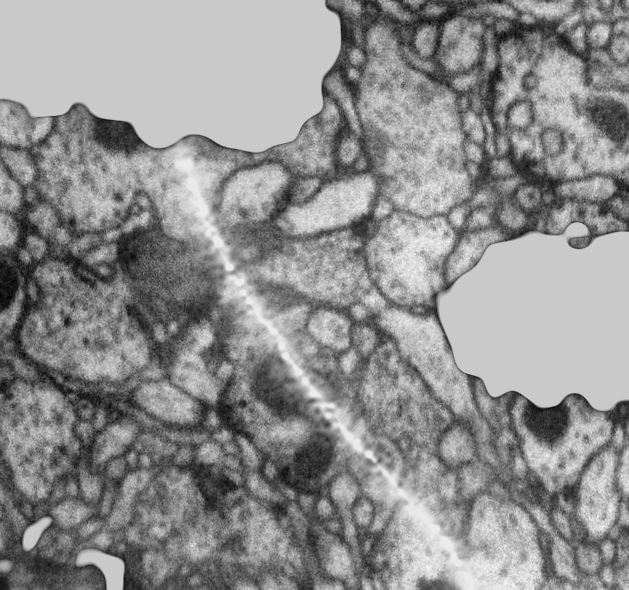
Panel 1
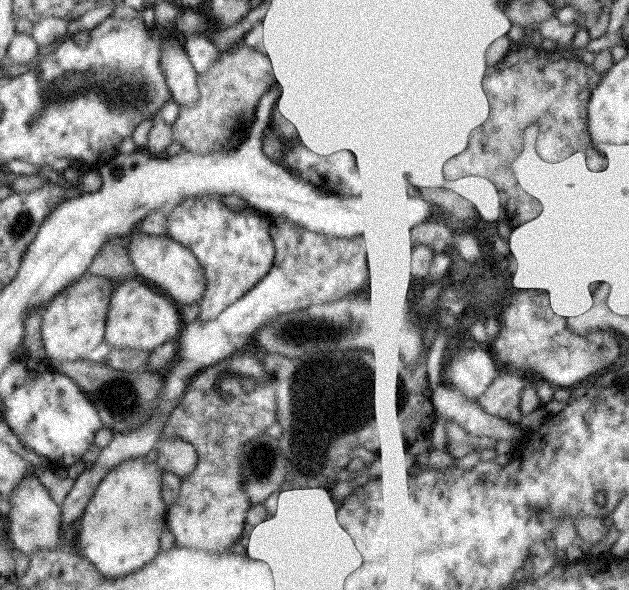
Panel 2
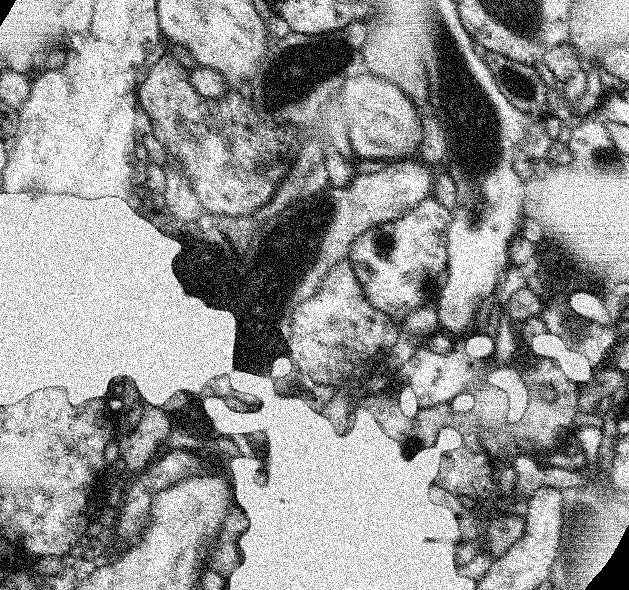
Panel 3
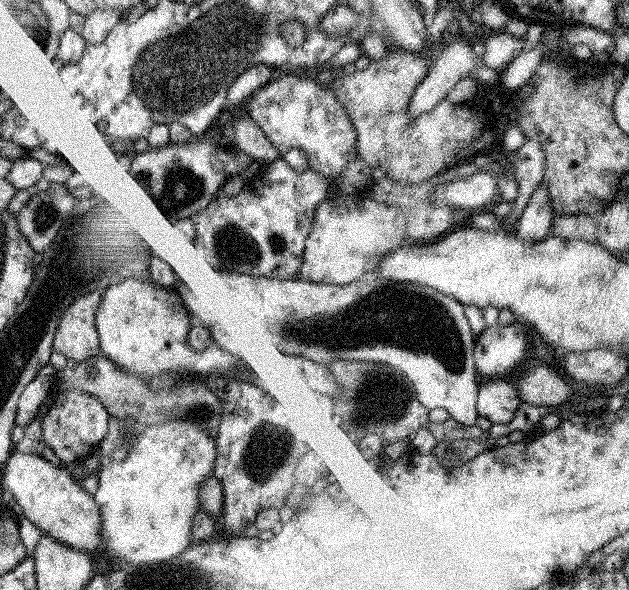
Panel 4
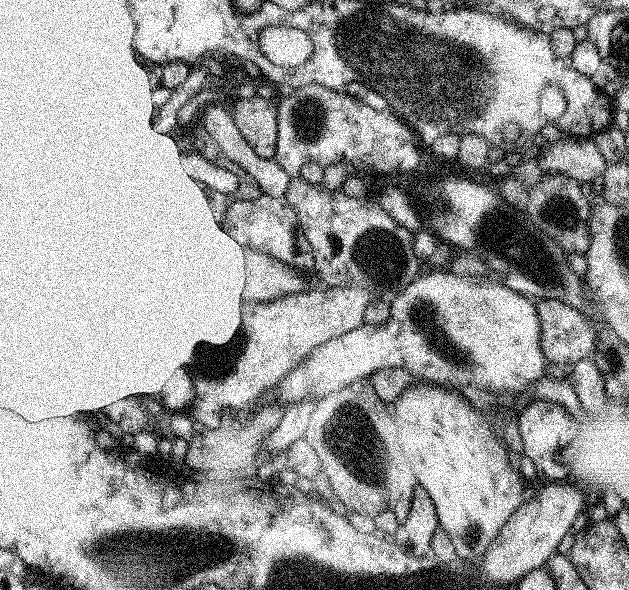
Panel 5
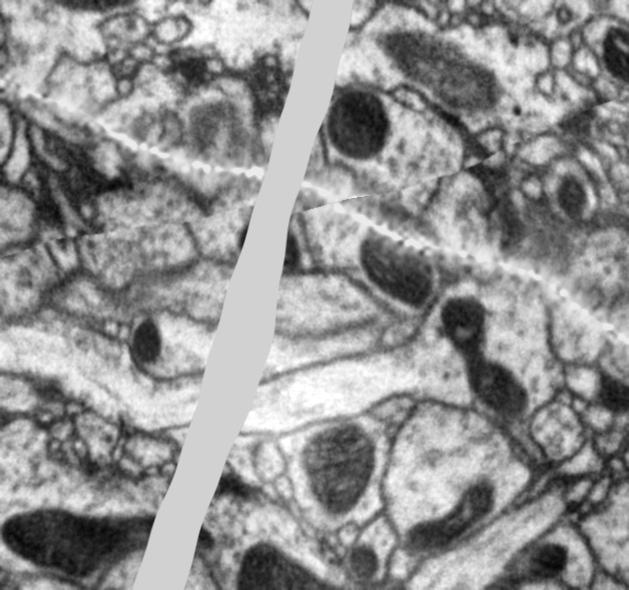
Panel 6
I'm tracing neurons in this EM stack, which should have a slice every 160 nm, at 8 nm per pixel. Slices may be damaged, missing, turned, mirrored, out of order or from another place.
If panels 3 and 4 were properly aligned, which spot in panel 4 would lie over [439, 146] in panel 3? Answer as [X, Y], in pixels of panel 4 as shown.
[126, 264]

